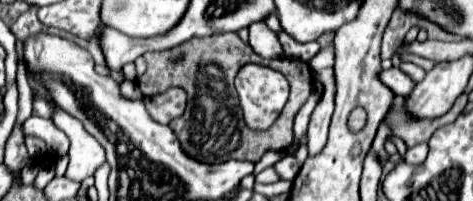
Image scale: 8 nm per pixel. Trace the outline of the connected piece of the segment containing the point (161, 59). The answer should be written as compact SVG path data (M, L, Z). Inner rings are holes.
M225 32L219 36L207 36L207 38L191 38L169 50L145 52L143 58L147 62L147 72L137 80L141 92L157 94L171 86L179 86L187 92L187 110L181 118L175 118L173 122L169 122L169 128L175 132L183 152L193 160L199 160L205 164L219 164L231 158L257 162L269 150L281 152L289 148L293 140L293 118L299 112L299 108L305 104L305 100L309 100L311 88L313 88L313 76L307 62L291 60L291 58L263 60L253 52L249 44L241 42L235 32ZM249 62L279 70L291 84L291 96L283 112L279 114L277 122L269 130L247 128L237 104L237 92L233 88L233 80L237 70Z

